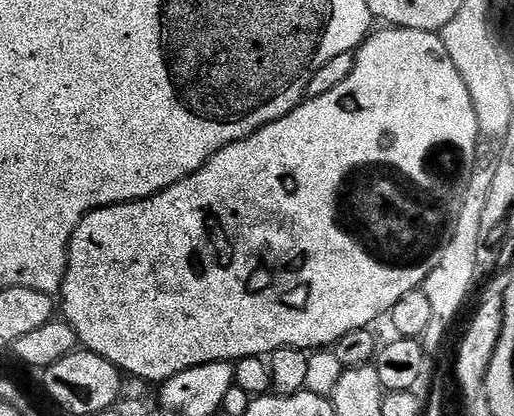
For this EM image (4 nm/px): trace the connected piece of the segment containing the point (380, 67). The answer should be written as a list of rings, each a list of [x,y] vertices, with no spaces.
[[[395,26],[381,30],[385,31],[374,30],[369,38],[357,48],[351,73],[342,83],[335,85],[335,89],[331,89],[322,95],[306,98],[298,103],[292,111],[288,111],[286,115],[279,117],[273,123],[267,124],[266,127],[260,127],[255,133],[248,135],[246,139],[240,139],[238,143],[227,145],[222,151],[215,153],[215,157],[207,160],[194,175],[188,175],[183,181],[163,189],[157,195],[152,195],[146,199],[137,199],[134,203],[117,203],[114,207],[100,207],[97,211],[92,211],[87,217],[83,217],[83,221],[79,221],[79,225],[69,242],[69,260],[65,266],[65,276],[61,282],[59,292],[59,311],[60,314],[61,311],[65,314],[62,315],[64,322],[71,325],[71,329],[77,335],[78,344],[84,350],[94,351],[99,357],[111,361],[111,365],[115,365],[118,371],[126,376],[134,375],[137,379],[146,379],[149,383],[160,385],[166,379],[175,377],[175,373],[183,373],[187,369],[207,365],[208,363],[228,363],[246,359],[247,357],[267,357],[275,349],[283,349],[284,347],[294,347],[306,353],[316,352],[318,349],[332,348],[334,343],[339,342],[343,337],[347,337],[347,333],[372,328],[374,326],[372,323],[380,315],[381,318],[388,316],[390,309],[395,305],[395,301],[399,301],[399,297],[418,290],[413,283],[413,275],[417,275],[423,281],[435,269],[437,259],[433,257],[430,259],[417,259],[414,263],[409,259],[389,259],[389,250],[392,247],[413,247],[416,243],[429,243],[432,239],[442,238],[441,240],[444,240],[452,232],[455,226],[455,205],[460,204],[461,197],[465,193],[465,179],[463,176],[472,168],[474,161],[477,159],[477,149],[482,133],[479,129],[479,121],[475,117],[475,105],[471,105],[471,93],[467,93],[467,85],[463,85],[463,77],[459,77],[459,69],[455,69],[455,65],[449,59],[449,54],[443,45],[440,34],[436,31],[420,31],[419,29]]]

